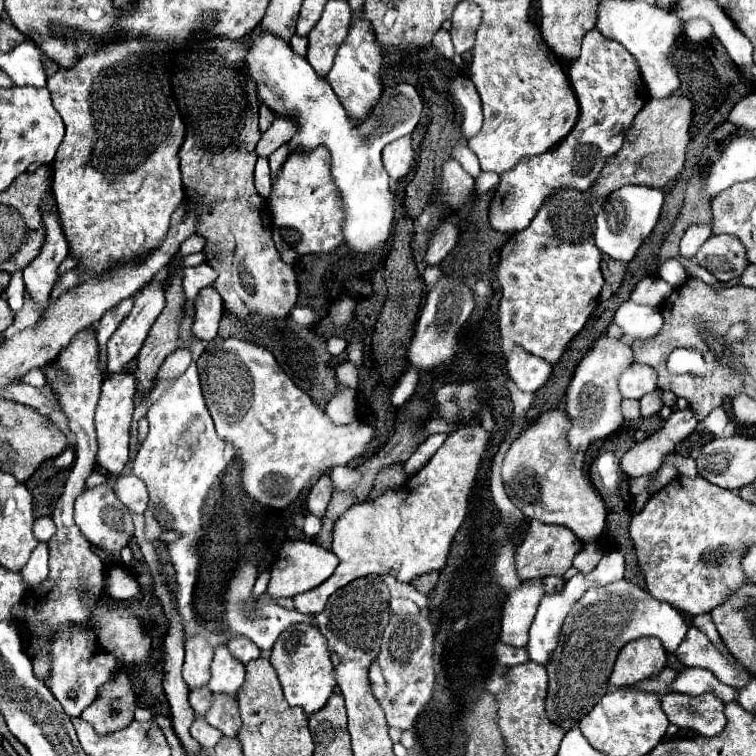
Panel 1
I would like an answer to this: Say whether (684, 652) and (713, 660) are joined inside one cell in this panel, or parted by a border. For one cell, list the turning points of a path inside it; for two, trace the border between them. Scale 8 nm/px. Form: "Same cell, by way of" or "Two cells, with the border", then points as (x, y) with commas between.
Same cell, by way of (697, 653)

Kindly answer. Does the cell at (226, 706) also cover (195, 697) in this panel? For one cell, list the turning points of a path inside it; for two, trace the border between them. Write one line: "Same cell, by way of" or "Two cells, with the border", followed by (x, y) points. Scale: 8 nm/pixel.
Two cells, with the border (204, 716), (209, 712), (209, 709), (212, 707), (212, 694)

